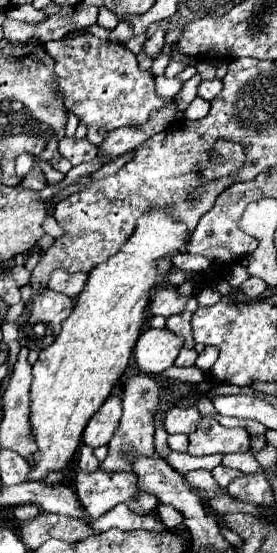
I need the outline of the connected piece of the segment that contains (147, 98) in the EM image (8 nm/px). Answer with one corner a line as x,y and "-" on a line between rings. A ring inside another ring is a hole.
77,34
69,44
55,40
47,42
45,48
55,60
57,98
61,94
65,110
87,126
87,140
95,146
117,128
145,124
149,114
165,104
165,98
155,94
155,76
141,72
135,54
119,42
99,40
93,34

